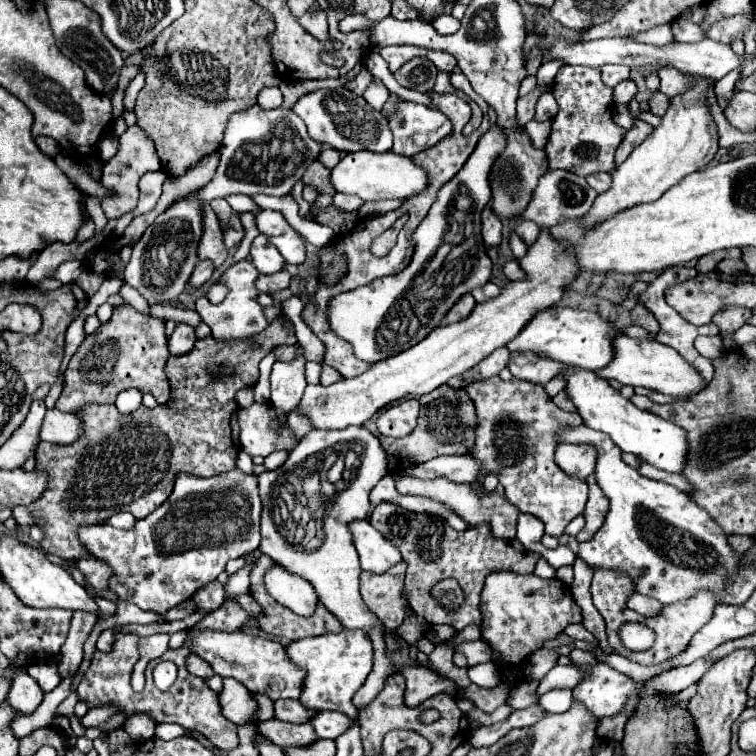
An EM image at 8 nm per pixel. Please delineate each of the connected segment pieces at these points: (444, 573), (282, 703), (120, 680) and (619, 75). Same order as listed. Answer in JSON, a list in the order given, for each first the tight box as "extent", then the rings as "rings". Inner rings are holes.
[{"extent":[370,503,538,631],"rings":[[[380,503],[374,507],[370,515],[370,523],[402,553],[402,559],[408,563],[406,571],[406,591],[410,599],[410,607],[422,615],[428,623],[448,623],[456,631],[462,631],[470,623],[480,623],[480,591],[484,585],[486,573],[492,573],[494,569],[510,569],[516,573],[532,573],[538,553],[530,553],[522,549],[522,543],[514,541],[498,541],[490,535],[490,529],[486,525],[480,525],[476,529],[466,529],[466,531],[456,531],[444,521],[438,521],[434,517],[426,517],[420,513],[410,513],[406,509],[398,509],[396,505],[390,503]],[[454,577],[464,595],[466,601],[462,607],[456,611],[448,613],[444,607],[430,597],[430,589],[446,579]]]},{"extent":[274,699,316,723],"rings":[[[278,699],[274,703],[274,717],[280,721],[288,721],[288,723],[308,723],[308,719],[314,715],[316,711],[306,709],[300,701],[294,699]]]},{"extent":[78,633,236,749],"rings":[[[116,633],[114,639],[114,649],[112,653],[94,653],[92,665],[86,671],[84,679],[78,685],[78,697],[80,701],[86,701],[90,707],[96,705],[106,705],[106,703],[114,703],[118,707],[122,707],[126,711],[126,715],[132,713],[148,713],[156,719],[156,723],[178,723],[186,729],[198,731],[202,735],[206,735],[218,749],[234,749],[236,743],[236,725],[232,721],[228,721],[222,715],[220,709],[220,701],[218,701],[218,693],[214,693],[204,679],[192,677],[186,669],[186,657],[192,653],[190,643],[184,643],[180,649],[168,649],[162,657],[154,659],[148,663],[146,667],[146,687],[142,693],[136,693],[130,687],[130,673],[134,663],[140,659],[138,653],[138,635],[132,633]],[[160,661],[174,661],[178,665],[178,679],[176,683],[168,689],[168,691],[160,691],[156,689],[154,681],[152,681],[152,669],[160,663]]]},{"extent":[600,65,630,87],"rings":[[[602,65],[600,71],[602,71],[602,81],[608,87],[616,87],[620,81],[628,79],[630,75],[628,67],[618,67],[618,65]]]}]

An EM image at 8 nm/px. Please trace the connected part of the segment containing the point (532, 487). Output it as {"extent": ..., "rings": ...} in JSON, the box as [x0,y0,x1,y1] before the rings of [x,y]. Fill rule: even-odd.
{"extent":[464,377,588,537],"rings":[[[490,377],[486,381],[474,381],[468,387],[464,387],[474,401],[478,409],[478,429],[476,429],[476,447],[474,447],[474,457],[482,461],[484,473],[496,473],[500,483],[504,485],[506,497],[520,507],[522,513],[532,513],[546,525],[546,535],[552,537],[562,537],[566,525],[584,511],[586,497],[588,497],[588,485],[586,481],[574,481],[566,477],[558,465],[554,463],[554,429],[558,425],[580,425],[582,419],[578,413],[568,413],[558,409],[552,399],[546,395],[542,385],[528,385],[528,381],[512,377],[510,381],[502,381],[500,377]]]}

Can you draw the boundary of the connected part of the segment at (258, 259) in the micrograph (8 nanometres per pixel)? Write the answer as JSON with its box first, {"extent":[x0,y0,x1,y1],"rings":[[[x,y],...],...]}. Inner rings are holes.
{"extent":[250,235,286,275],"rings":[[[258,235],[258,237],[252,241],[250,259],[252,259],[254,267],[256,267],[262,275],[278,273],[278,271],[284,267],[284,263],[286,263],[286,261],[282,259],[282,255],[278,253],[278,249],[276,249],[264,235]]]}

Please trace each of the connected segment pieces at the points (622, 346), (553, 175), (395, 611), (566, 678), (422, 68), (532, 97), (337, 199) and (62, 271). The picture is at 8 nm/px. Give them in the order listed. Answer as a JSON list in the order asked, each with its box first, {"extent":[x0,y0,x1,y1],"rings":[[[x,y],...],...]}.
[{"extent":[596,331,704,395],"rings":[[[614,331],[612,333],[612,341],[614,341],[614,359],[610,361],[610,365],[606,365],[604,369],[598,369],[596,375],[602,379],[616,379],[622,385],[644,385],[650,387],[654,391],[666,393],[666,395],[692,395],[704,389],[704,381],[702,377],[698,377],[698,373],[678,355],[678,351],[674,351],[668,345],[662,345],[658,341],[648,341],[648,339],[632,339],[624,333]]]},{"extent":[524,169,596,227],"rings":[[[564,169],[548,171],[538,179],[538,185],[532,191],[532,199],[524,211],[524,217],[534,221],[540,227],[558,225],[570,217],[586,215],[590,211],[594,199],[596,199],[596,193],[594,193],[594,189],[590,189],[590,185],[586,183],[584,177],[578,177],[578,175],[564,171]]]},{"extent":[360,561,406,629],"rings":[[[400,561],[384,575],[372,575],[370,571],[362,571],[360,575],[360,593],[366,607],[376,613],[388,629],[398,629],[406,615],[406,601],[402,599],[404,571],[406,563]]]},{"extent":[536,665,578,697],"rings":[[[554,665],[552,671],[548,671],[546,677],[538,683],[536,697],[542,697],[552,689],[572,689],[574,681],[578,681],[578,669],[574,669],[574,665]]]},{"extent":[396,57,438,93],"rings":[[[414,57],[402,69],[398,69],[396,79],[406,89],[428,93],[436,83],[436,73],[438,73],[438,69],[430,59]]]},{"extent":[516,87,544,127],"rings":[[[536,87],[532,93],[528,93],[526,97],[520,97],[518,99],[518,107],[516,107],[516,121],[520,127],[524,127],[528,121],[534,119],[534,105],[536,105],[536,99],[544,93],[542,87]]]},{"extent":[332,193,364,211],"rings":[[[334,193],[334,197],[332,197],[332,205],[336,209],[342,209],[342,211],[356,211],[356,209],[360,209],[362,203],[364,201],[360,201],[358,197],[348,197],[342,193]]]},{"extent":[54,261,84,283],"rings":[[[70,261],[70,263],[62,263],[56,271],[54,271],[54,279],[62,281],[62,283],[70,283],[76,281],[78,275],[84,271],[84,263],[82,261]]]}]

